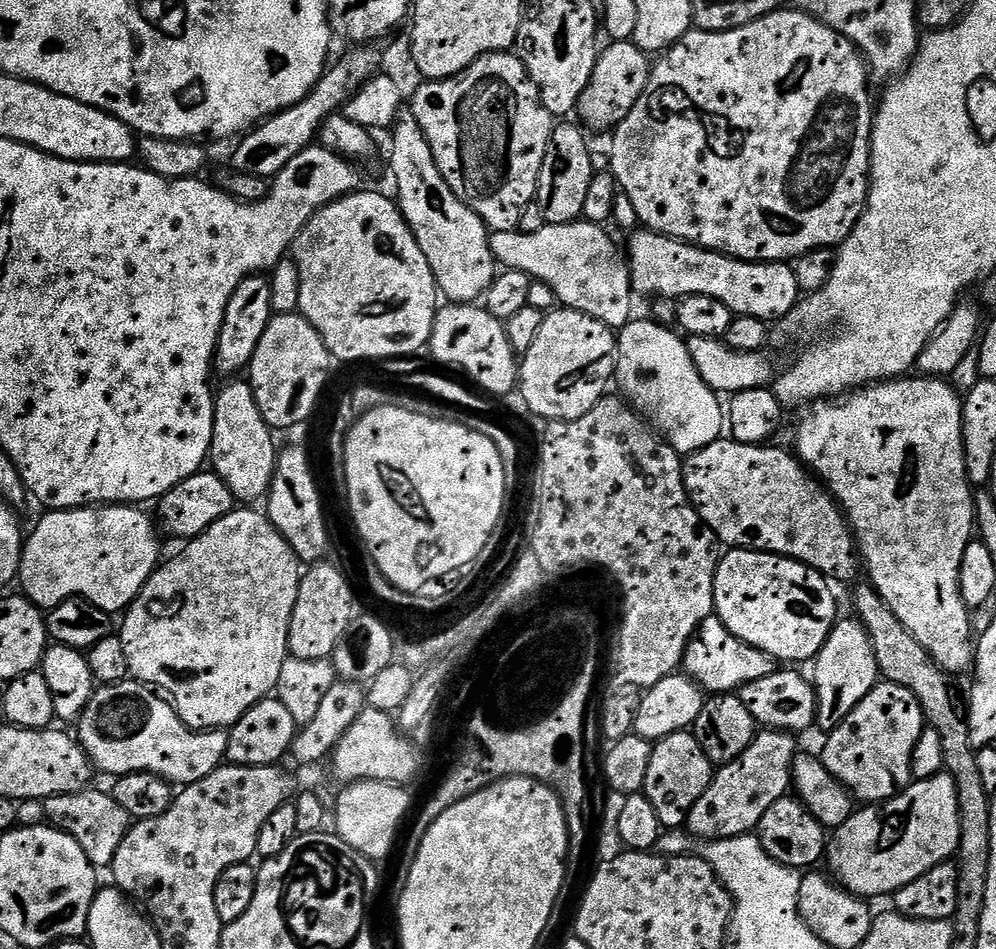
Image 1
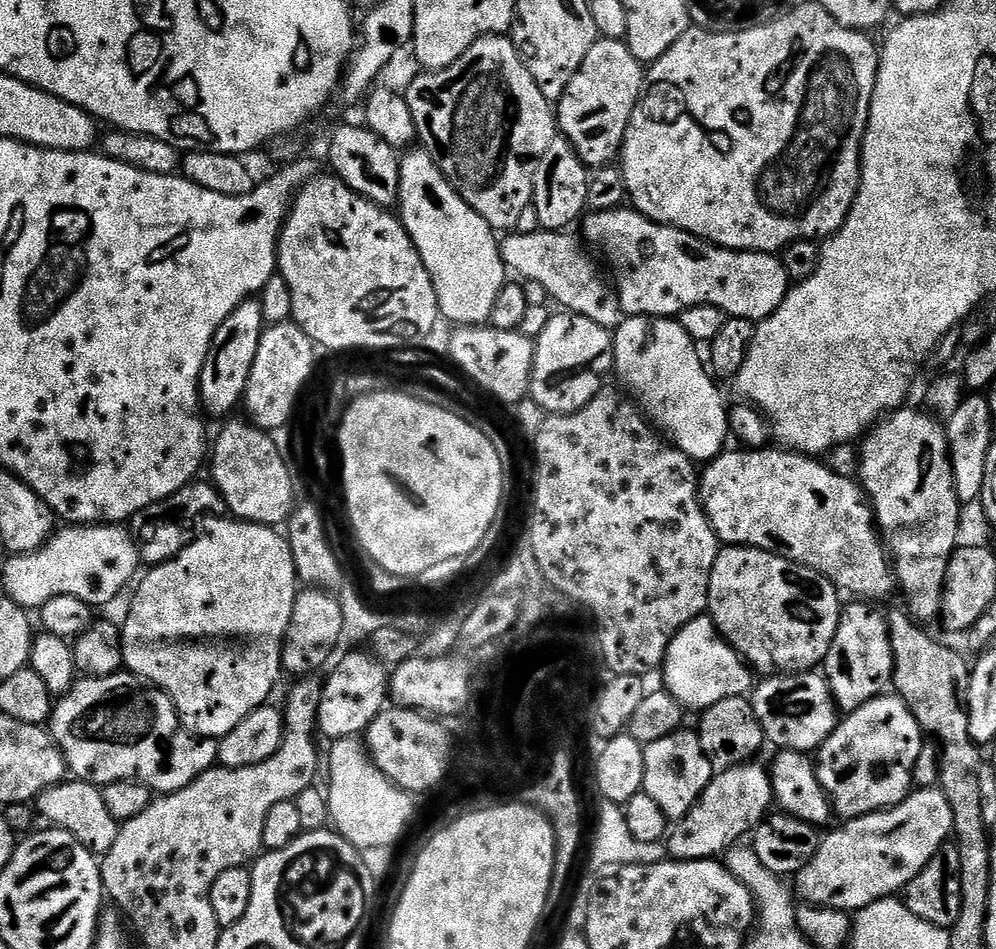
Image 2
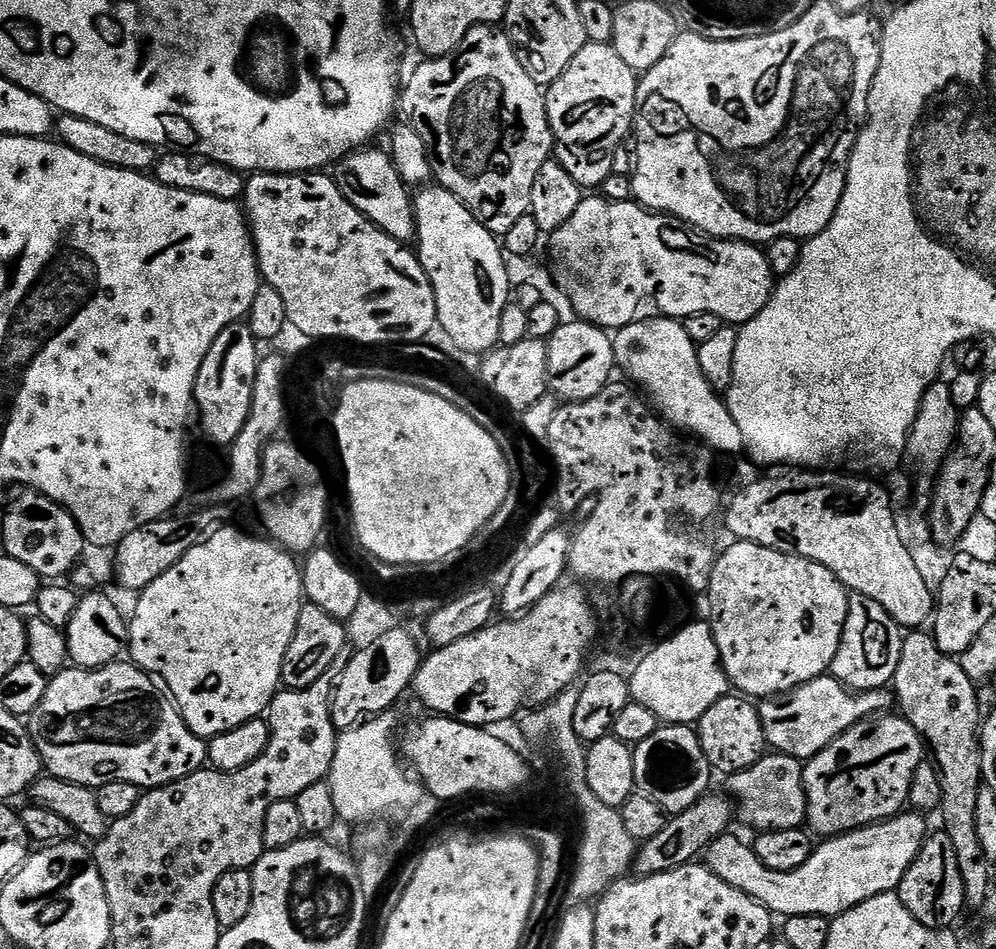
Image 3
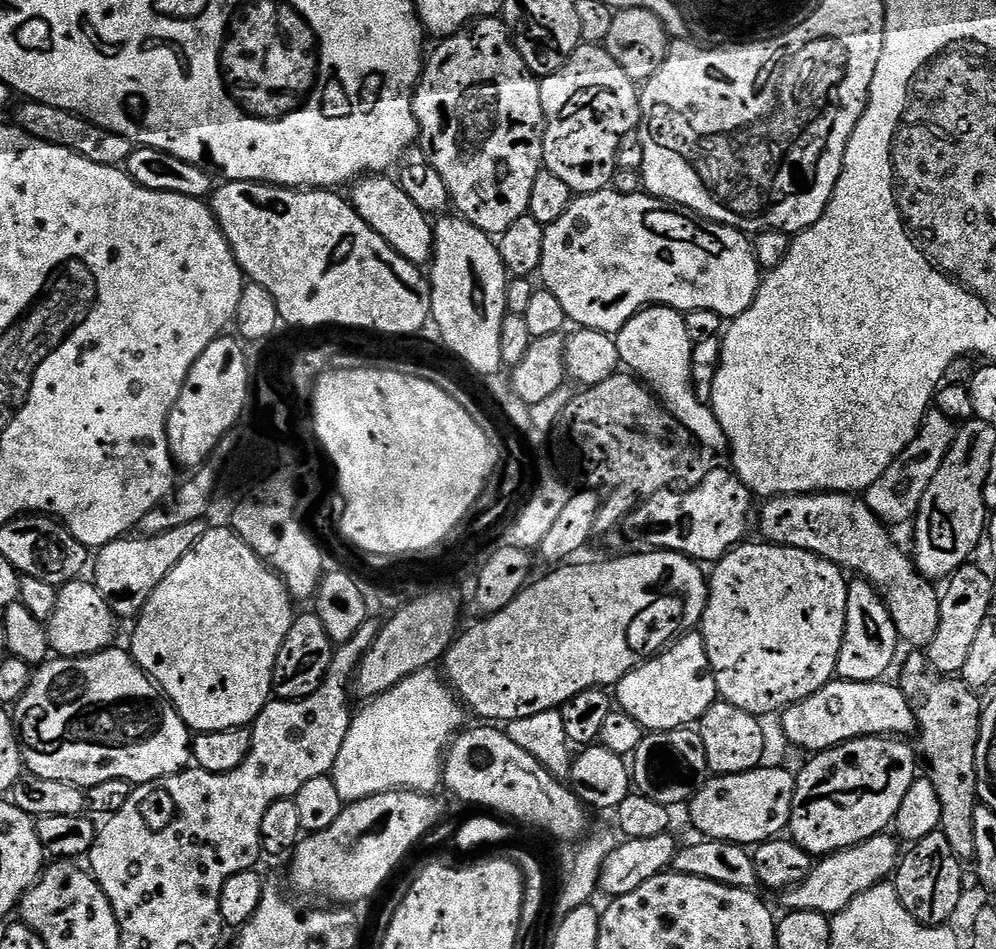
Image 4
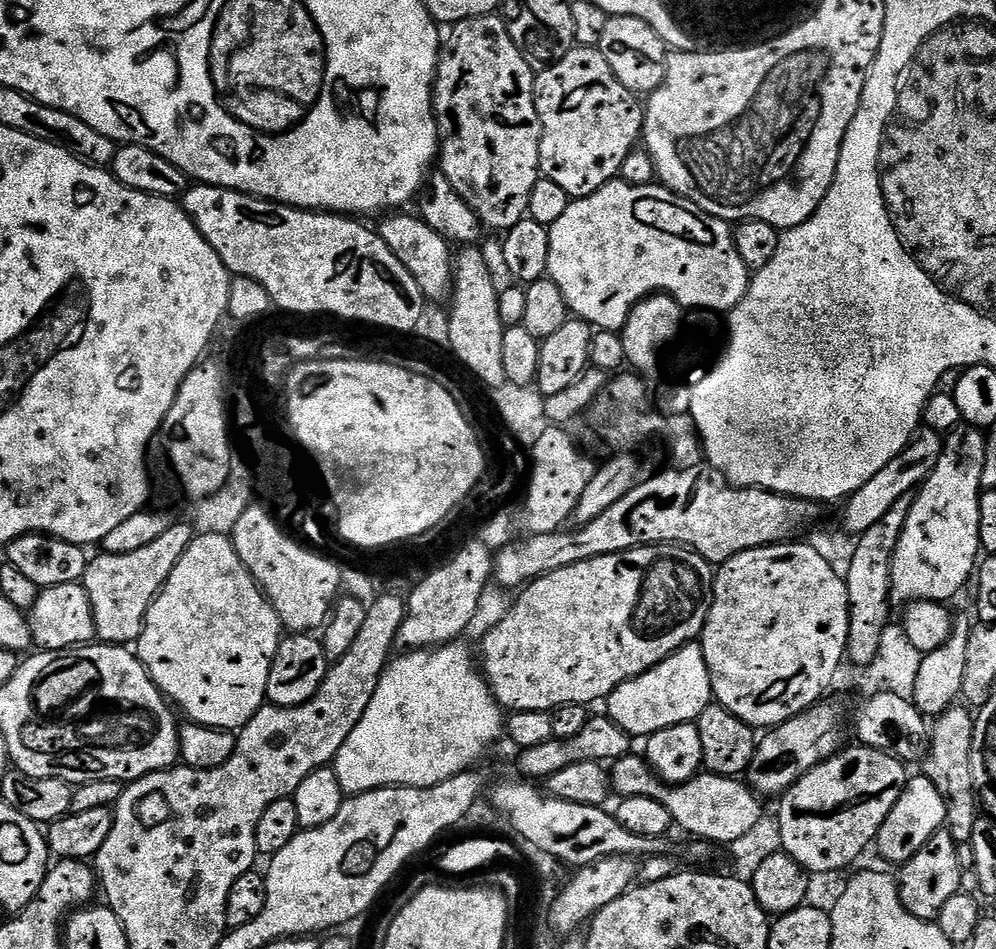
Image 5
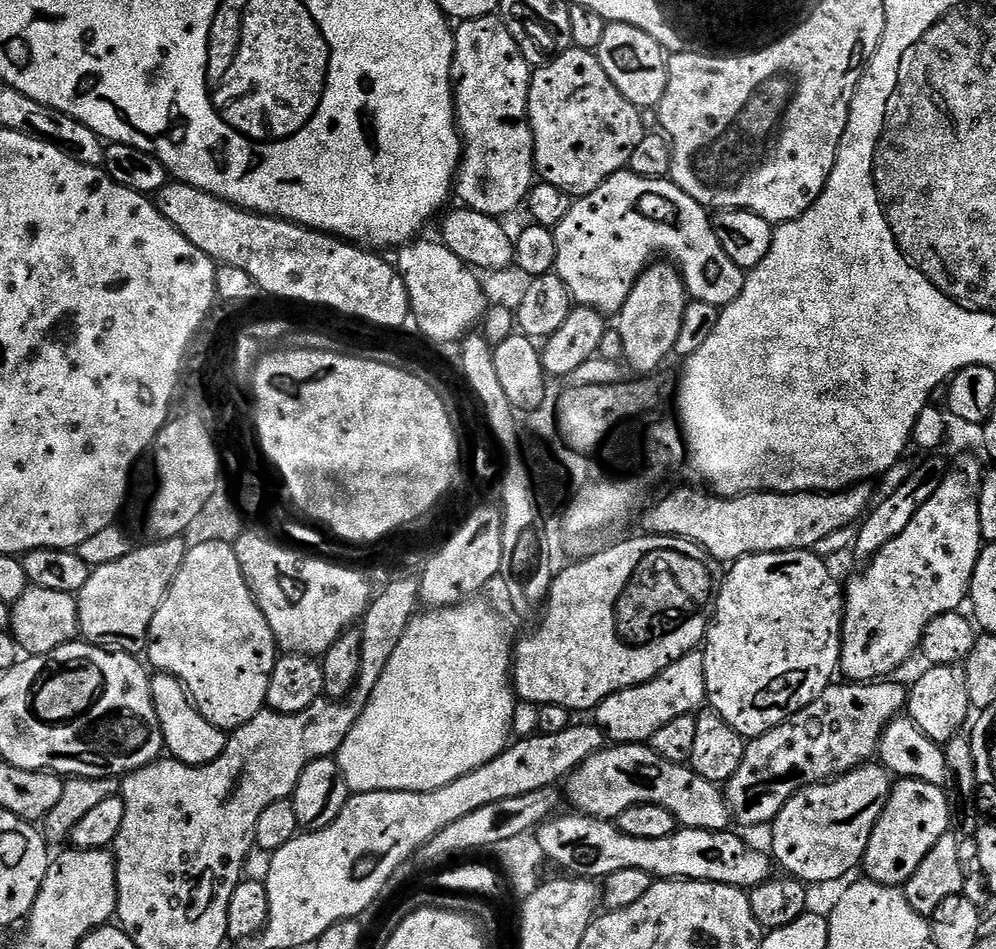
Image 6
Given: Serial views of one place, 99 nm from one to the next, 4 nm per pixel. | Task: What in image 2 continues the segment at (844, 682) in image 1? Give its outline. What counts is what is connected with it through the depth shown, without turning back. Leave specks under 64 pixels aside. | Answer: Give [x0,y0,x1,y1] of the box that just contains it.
[822,602,894,714]

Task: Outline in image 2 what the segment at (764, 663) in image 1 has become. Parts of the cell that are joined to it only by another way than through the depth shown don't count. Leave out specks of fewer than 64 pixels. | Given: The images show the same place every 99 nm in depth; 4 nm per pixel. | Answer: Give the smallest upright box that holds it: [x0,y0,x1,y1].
[663,614,754,714]

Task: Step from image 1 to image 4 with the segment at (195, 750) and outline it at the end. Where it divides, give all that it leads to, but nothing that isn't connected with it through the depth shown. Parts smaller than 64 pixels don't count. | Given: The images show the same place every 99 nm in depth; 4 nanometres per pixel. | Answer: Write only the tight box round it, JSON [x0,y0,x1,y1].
[14,646,193,789]

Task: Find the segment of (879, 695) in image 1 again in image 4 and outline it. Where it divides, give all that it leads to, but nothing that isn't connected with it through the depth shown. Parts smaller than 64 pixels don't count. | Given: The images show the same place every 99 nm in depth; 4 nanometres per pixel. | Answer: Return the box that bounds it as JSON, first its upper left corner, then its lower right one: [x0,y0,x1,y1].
[787,736,918,858]

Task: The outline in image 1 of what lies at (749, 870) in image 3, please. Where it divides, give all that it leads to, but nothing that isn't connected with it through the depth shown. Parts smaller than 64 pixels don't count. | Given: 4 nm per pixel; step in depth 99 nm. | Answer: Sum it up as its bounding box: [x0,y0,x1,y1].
[826,774,960,896]

